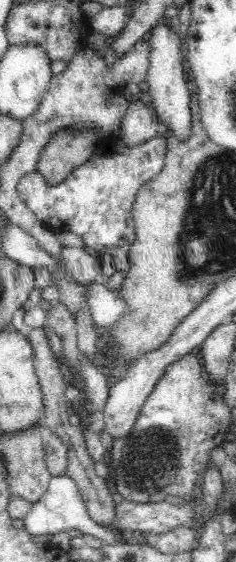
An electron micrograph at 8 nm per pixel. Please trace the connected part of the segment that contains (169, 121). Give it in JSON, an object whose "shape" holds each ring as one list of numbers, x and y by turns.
{"shape":[[175,20,169,25,167,22,157,23,150,31,147,40,151,47,147,83,148,90,153,102,155,115,171,137,175,141,184,143,191,134,191,95,190,79,187,68,184,67,182,49,180,49,180,38,176,33]]}

